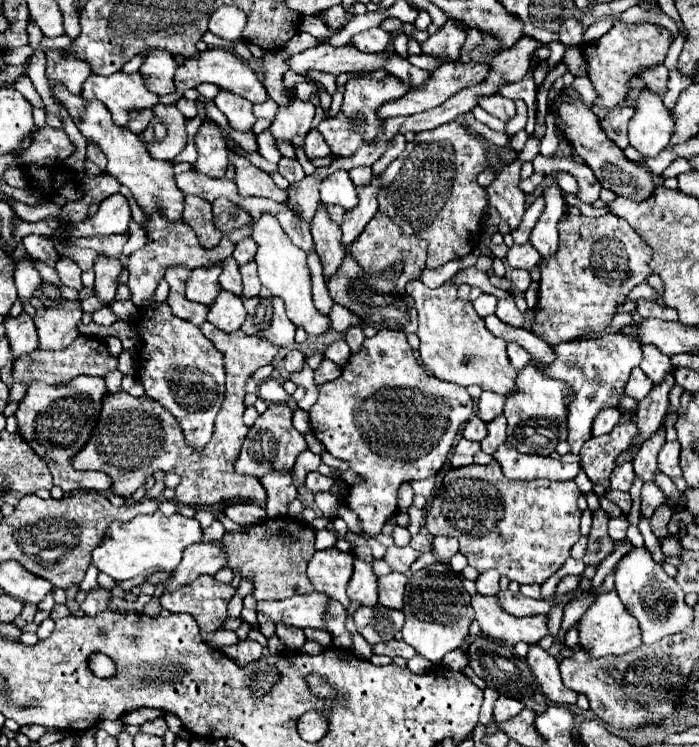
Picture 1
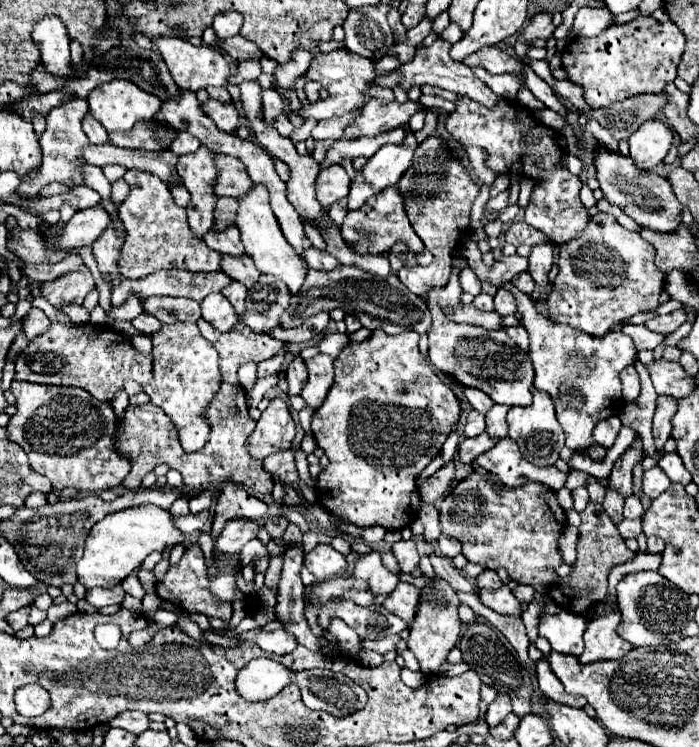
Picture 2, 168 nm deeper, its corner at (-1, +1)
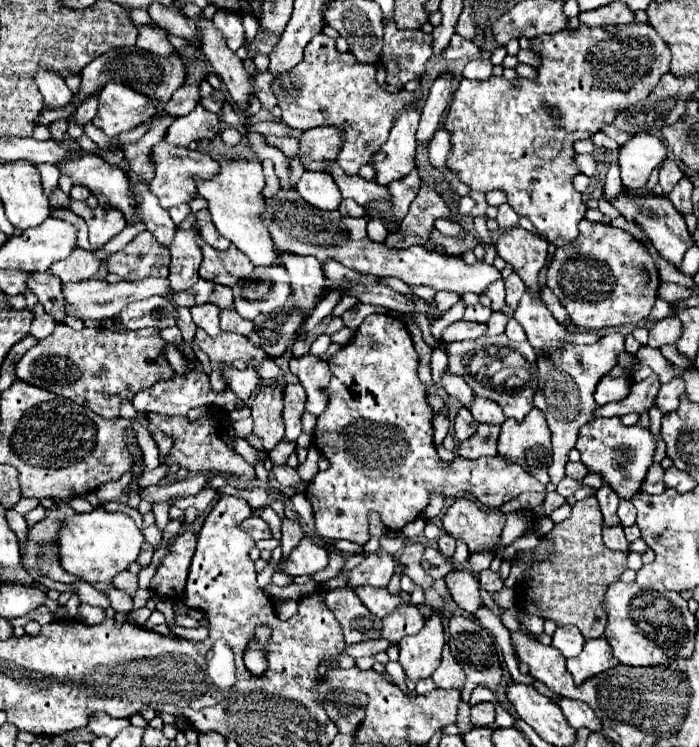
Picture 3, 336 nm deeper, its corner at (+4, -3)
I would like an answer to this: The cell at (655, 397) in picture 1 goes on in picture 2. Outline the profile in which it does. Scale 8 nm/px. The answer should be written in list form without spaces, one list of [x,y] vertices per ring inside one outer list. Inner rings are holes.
[[[635,435],[633,443],[629,445],[629,449],[615,461],[611,477],[609,477],[609,487],[617,489],[619,493],[623,493],[625,497],[631,495],[631,483],[633,483],[633,467],[641,461],[643,457],[643,443],[641,437]]]

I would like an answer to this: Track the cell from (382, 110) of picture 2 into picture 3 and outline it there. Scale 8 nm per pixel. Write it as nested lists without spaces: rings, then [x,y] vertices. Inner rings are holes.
[[[316,127],[302,133],[296,157],[304,167],[312,161],[332,161],[340,151],[340,133],[334,127]]]

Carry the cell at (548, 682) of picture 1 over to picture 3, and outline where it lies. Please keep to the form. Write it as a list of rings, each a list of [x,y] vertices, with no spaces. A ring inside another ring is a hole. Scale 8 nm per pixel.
[[[560,699],[558,705],[560,705],[564,717],[568,719],[568,725],[570,727],[574,727],[574,729],[586,727],[590,731],[600,731],[602,729],[600,719],[592,713],[592,709],[586,703],[572,701],[572,699]]]

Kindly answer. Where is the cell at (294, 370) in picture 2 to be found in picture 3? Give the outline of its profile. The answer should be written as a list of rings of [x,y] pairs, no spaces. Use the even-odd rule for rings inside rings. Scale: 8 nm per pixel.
[[[286,385],[284,391],[284,425],[286,425],[286,437],[288,441],[296,441],[298,435],[302,433],[302,415],[306,413],[306,395],[304,395],[304,387],[298,385]]]

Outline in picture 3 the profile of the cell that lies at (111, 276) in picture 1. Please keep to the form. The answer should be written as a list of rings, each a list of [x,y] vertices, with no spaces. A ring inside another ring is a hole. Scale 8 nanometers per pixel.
[[[72,201],[70,209],[80,215],[90,231],[90,243],[94,247],[104,247],[114,235],[118,235],[126,227],[124,215],[120,215],[118,207],[90,207],[86,201]]]

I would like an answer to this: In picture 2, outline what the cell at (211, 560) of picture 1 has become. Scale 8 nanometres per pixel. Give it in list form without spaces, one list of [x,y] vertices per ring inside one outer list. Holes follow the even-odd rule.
[[[233,519],[225,525],[221,535],[215,541],[215,549],[221,555],[233,555],[243,549],[243,545],[251,539],[255,539],[259,529],[259,523],[249,519]]]

